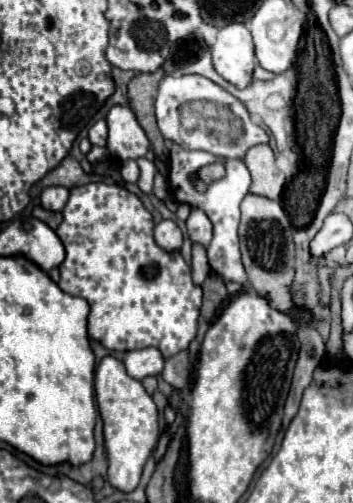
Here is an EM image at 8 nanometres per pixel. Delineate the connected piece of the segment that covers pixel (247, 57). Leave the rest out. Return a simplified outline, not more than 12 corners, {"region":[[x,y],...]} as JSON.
{"region":[[231,22],[211,48],[215,70],[237,88],[257,64],[245,24]]}

